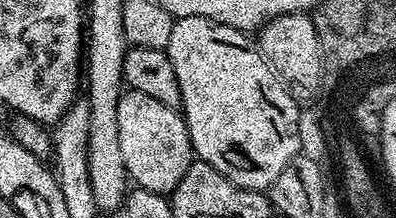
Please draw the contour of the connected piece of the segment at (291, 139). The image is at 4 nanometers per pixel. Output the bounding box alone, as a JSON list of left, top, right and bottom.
[167,17,302,191]

